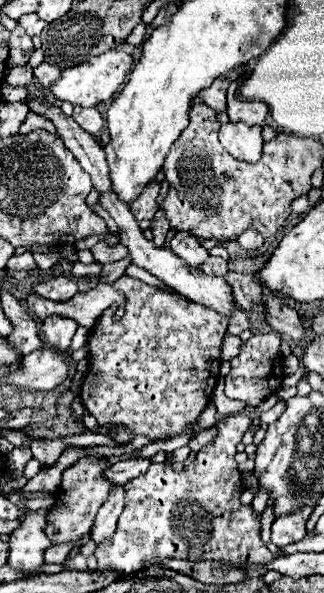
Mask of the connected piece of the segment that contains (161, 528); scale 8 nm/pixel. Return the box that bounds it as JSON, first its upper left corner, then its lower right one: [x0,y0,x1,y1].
[95,417,275,577]

